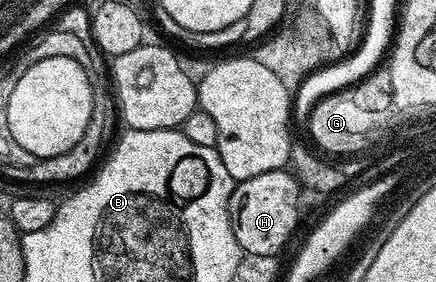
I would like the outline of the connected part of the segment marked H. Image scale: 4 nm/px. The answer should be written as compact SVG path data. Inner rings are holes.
M279 168L258 174L235 185L232 198L232 229L241 253L248 256L273 256L284 248L300 220L302 185L291 171Z

